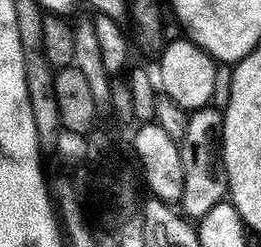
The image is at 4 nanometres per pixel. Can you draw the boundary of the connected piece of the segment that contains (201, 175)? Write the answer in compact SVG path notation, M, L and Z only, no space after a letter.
M206 106L194 109L190 115L187 134L180 141L180 156L184 172L183 192L180 199L182 213L193 220L201 219L212 206L224 201L228 191L225 183L224 165L220 163L218 132L222 128L224 115L218 108Z

